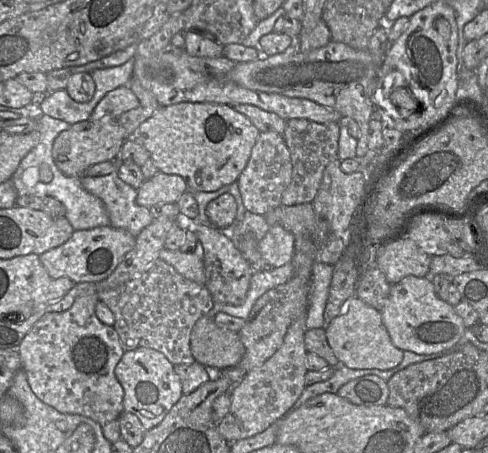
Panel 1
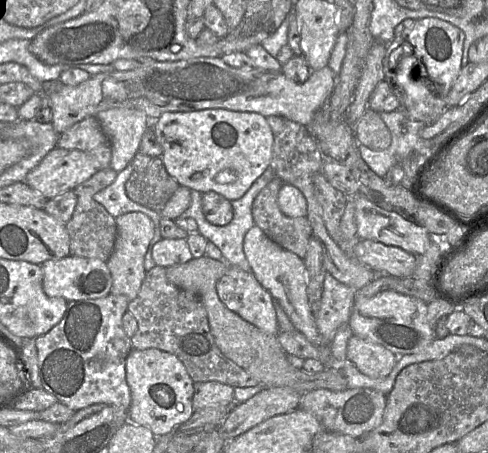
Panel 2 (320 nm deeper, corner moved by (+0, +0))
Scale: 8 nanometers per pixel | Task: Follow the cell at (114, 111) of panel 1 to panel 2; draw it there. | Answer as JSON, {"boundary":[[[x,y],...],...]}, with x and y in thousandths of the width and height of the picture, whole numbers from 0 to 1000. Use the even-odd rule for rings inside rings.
{"boundary":[[[227,238],[199,249],[197,263],[227,316],[225,369],[242,382],[283,338],[289,305],[303,280],[303,256],[281,241]]]}

